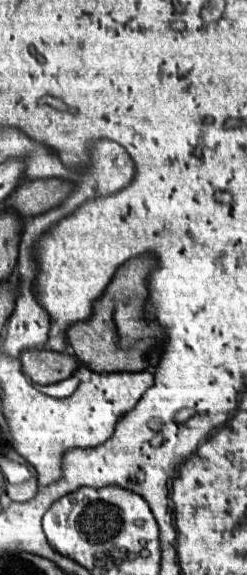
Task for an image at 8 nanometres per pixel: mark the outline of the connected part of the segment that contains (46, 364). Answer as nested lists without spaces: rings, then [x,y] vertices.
[[[51,349],[23,351],[21,363],[23,363],[25,375],[31,377],[31,381],[39,383],[39,385],[63,381],[63,379],[71,377],[79,367],[79,361],[73,355],[57,353]]]

